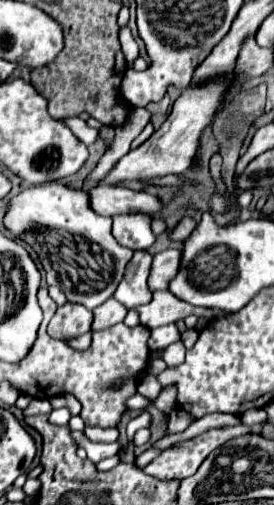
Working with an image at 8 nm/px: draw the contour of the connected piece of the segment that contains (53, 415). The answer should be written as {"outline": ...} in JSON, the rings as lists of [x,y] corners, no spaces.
{"outline":[[[67,408],[53,409],[49,416],[49,422],[56,426],[68,424],[71,414]]]}

